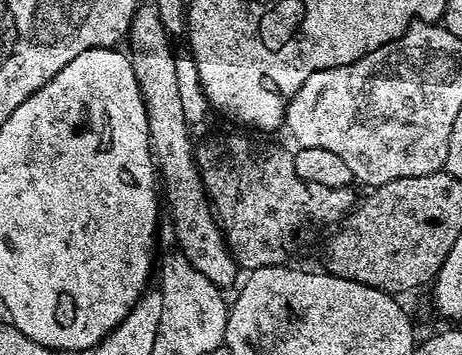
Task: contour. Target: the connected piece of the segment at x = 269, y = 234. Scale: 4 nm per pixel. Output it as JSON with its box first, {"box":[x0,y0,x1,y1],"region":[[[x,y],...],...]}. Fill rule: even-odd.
{"box":[195,132,358,269],"region":[[[232,132],[229,136],[216,136],[213,140],[206,141],[201,148],[199,145],[195,149],[196,164],[200,169],[205,191],[241,269],[287,265],[288,255],[293,251],[290,242],[298,242],[298,233],[290,232],[294,224],[300,222],[302,226],[304,218],[312,218],[312,214],[318,212],[341,212],[344,217],[347,217],[348,213],[356,207],[358,196],[352,193],[351,187],[331,188],[320,186],[318,182],[303,180],[298,174],[296,158],[291,151],[287,152],[280,144],[271,144],[268,141],[271,139],[257,138],[255,135],[240,132]]]}

